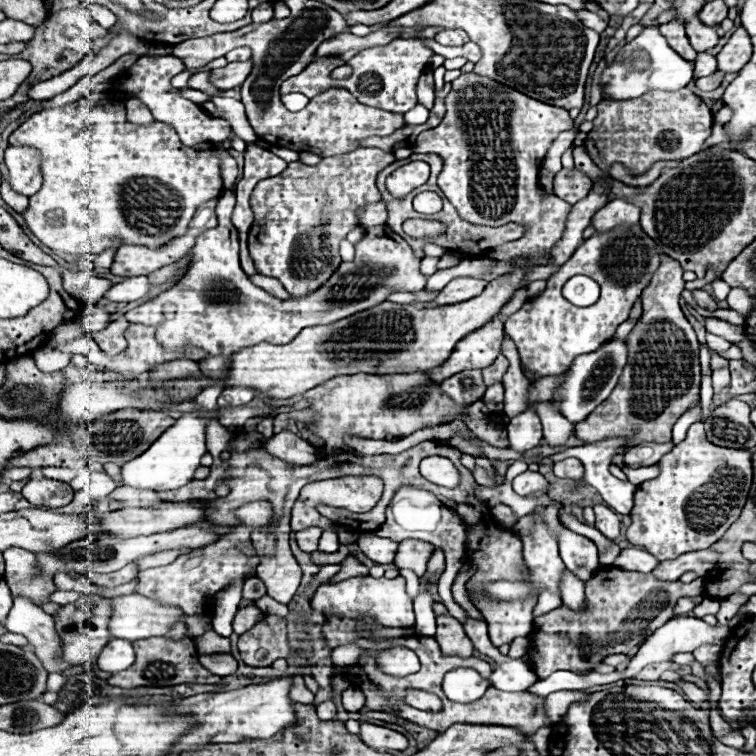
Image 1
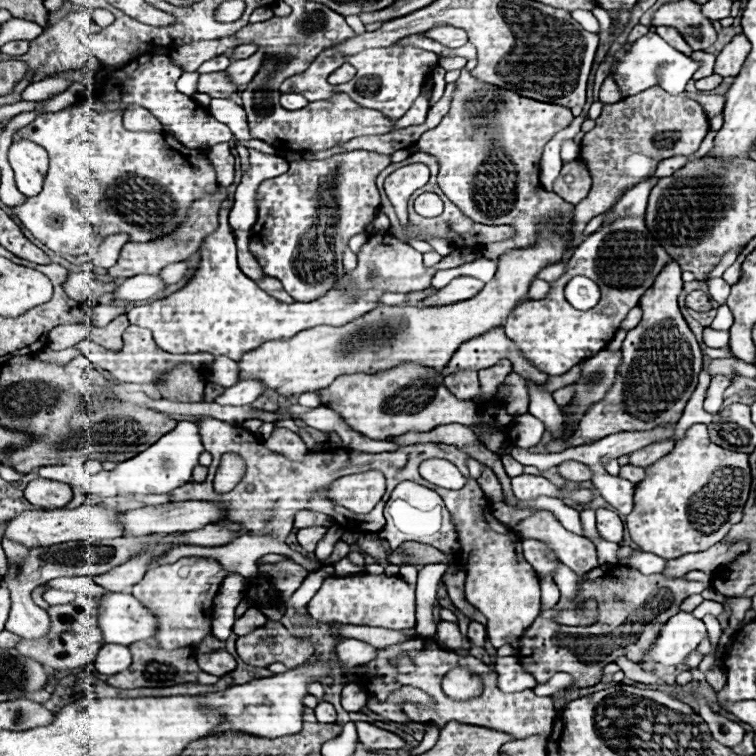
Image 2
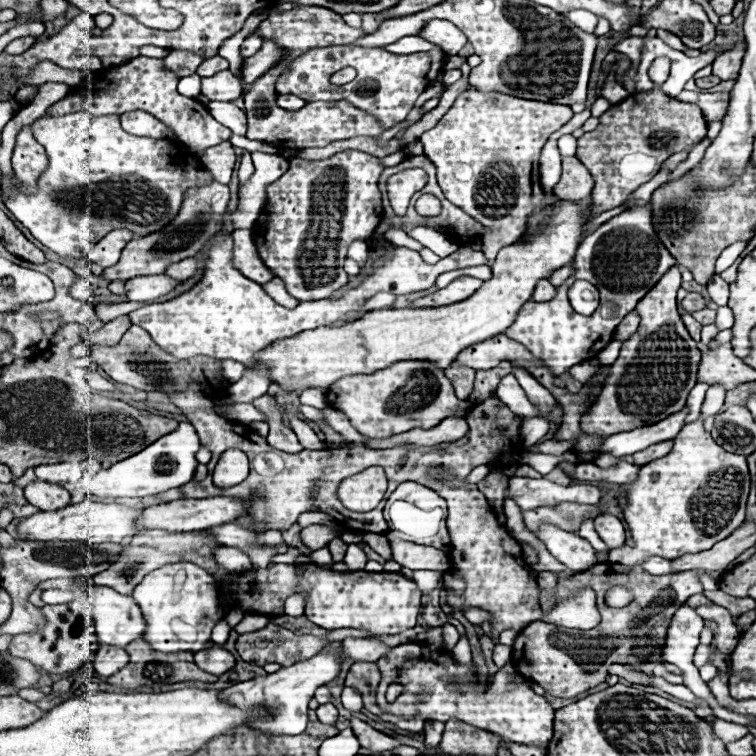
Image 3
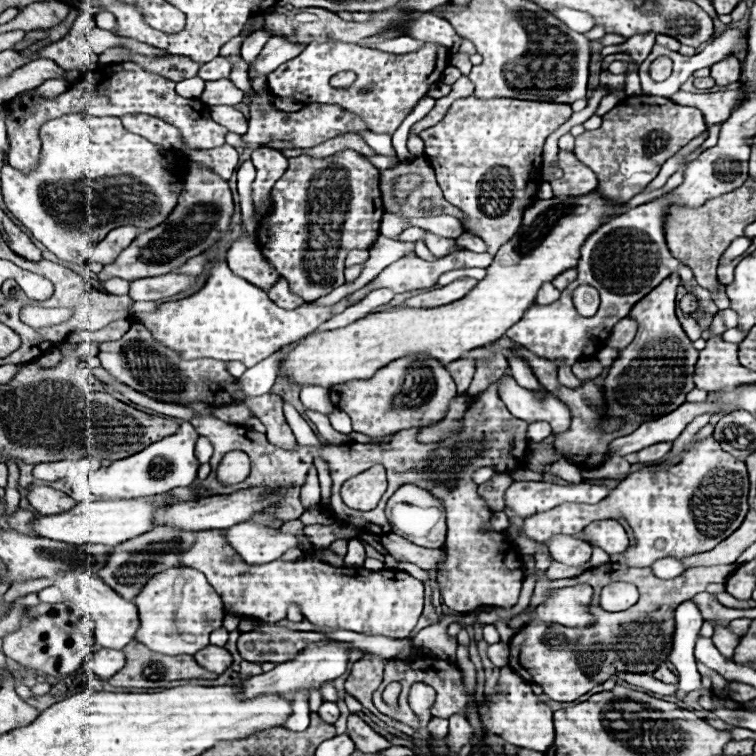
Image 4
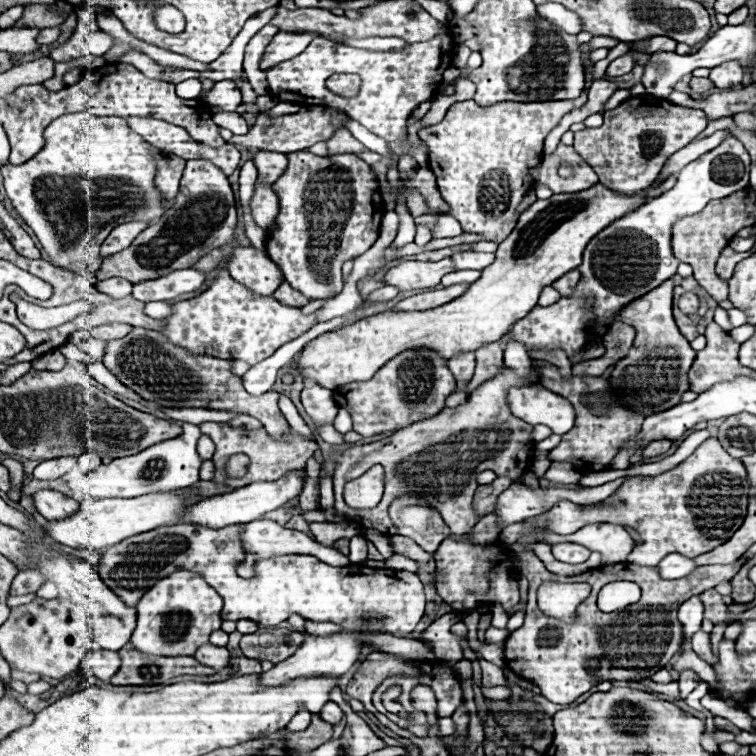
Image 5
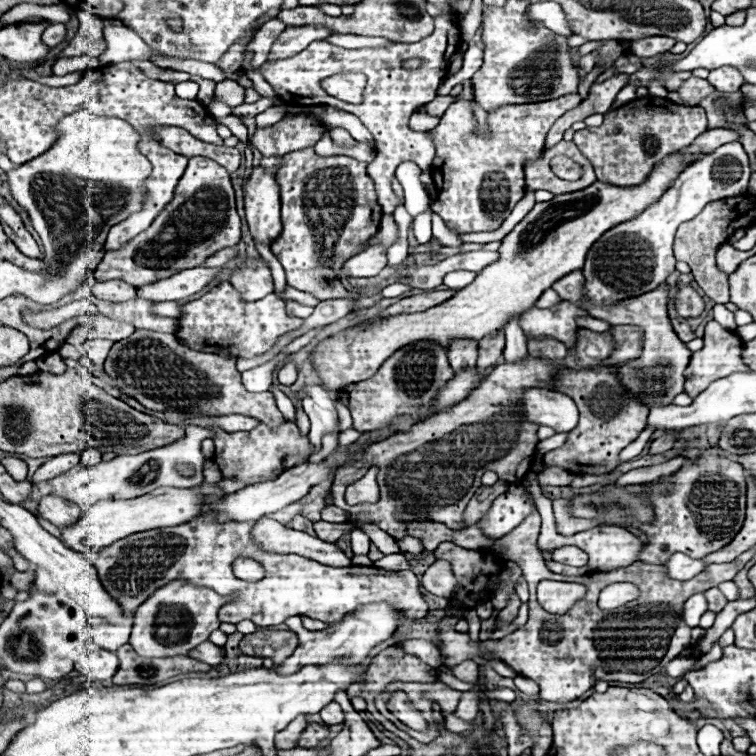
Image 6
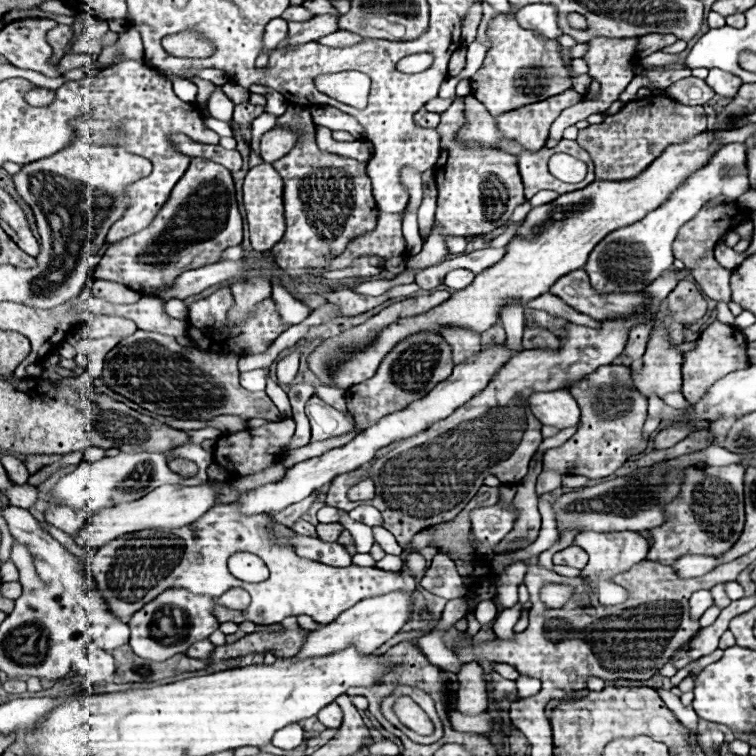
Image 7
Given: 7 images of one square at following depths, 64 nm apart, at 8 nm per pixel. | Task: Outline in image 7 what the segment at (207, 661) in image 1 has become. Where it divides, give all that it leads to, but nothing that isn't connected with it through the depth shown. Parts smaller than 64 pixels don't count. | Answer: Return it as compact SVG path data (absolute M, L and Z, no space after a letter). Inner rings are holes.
M202 640L202 642L196 642L194 646L190 646L188 650L186 650L186 654L190 656L190 658L198 658L198 660L208 660L210 656L212 656L212 652L214 652L214 644L210 642L210 640Z

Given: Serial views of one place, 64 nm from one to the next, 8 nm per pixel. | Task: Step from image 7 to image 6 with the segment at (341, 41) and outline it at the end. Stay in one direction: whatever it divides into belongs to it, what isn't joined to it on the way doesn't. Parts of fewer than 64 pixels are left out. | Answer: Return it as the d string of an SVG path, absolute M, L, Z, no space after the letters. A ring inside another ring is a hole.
M330 34L326 38L330 44L342 46L342 48L380 48L392 44L386 38L376 38L376 36L356 36L356 34Z

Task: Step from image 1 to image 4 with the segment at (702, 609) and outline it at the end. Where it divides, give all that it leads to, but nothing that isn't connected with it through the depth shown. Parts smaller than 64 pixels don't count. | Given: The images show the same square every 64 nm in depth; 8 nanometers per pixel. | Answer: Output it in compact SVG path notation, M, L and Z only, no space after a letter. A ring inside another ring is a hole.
M714 624L714 630L715 632L712 636L714 645L725 658L732 660L740 637L732 634L728 626L718 626L718 624Z

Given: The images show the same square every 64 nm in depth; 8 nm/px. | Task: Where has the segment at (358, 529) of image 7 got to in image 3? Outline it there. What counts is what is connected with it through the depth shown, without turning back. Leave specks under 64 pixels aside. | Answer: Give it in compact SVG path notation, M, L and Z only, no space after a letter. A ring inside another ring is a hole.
M348 544L348 552L346 552L344 562L350 566L350 570L360 570L360 568L366 566L368 558L366 558L366 554L362 552L362 548L358 544Z

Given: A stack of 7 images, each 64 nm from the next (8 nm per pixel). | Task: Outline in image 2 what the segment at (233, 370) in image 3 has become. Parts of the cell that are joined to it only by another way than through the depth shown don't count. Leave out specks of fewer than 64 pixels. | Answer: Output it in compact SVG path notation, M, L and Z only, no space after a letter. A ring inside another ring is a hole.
M216 356L210 370L204 372L210 382L216 382L224 388L238 382L238 364L226 356Z

